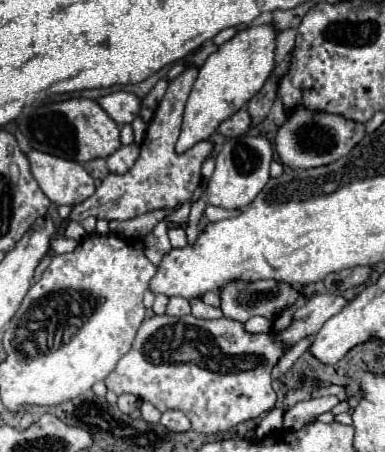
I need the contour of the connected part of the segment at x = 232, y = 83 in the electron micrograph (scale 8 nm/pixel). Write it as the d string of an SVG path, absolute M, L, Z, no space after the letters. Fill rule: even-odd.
M273 23L247 27L209 55L205 65L199 69L199 77L185 105L181 137L175 145L177 153L187 151L189 147L193 147L193 143L209 139L217 131L221 121L233 115L233 111L245 107L247 101L265 85L275 67L275 37L277 29L273 27Z

